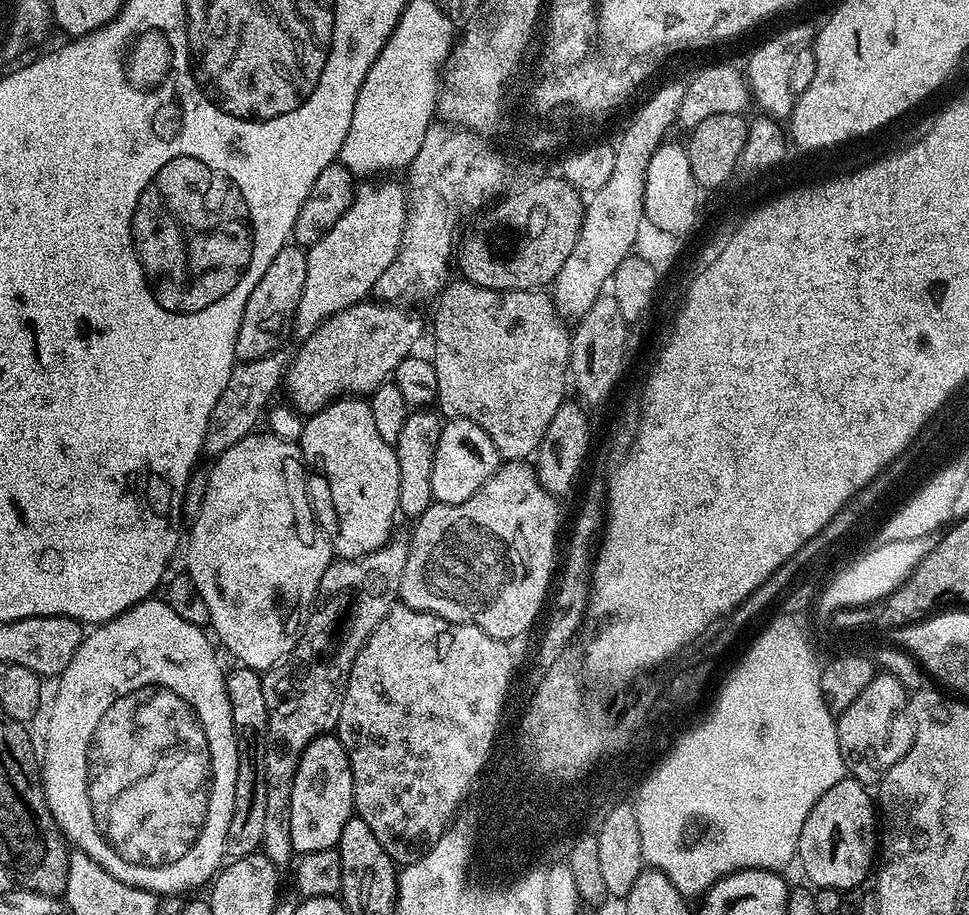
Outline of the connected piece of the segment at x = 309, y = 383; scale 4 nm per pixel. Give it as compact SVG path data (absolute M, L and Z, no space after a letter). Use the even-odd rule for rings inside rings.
M361 302L331 316L314 334L305 337L296 356L291 357L286 373L286 388L291 407L301 414L321 412L327 404L331 404L337 397L355 396L367 397L376 391L377 386L385 383L395 373L397 366L408 356L413 355L420 335L425 335L426 320L416 312L407 312L407 307L397 306L392 302Z

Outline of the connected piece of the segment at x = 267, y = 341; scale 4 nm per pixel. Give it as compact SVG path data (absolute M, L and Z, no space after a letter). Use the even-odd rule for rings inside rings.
M286 246L278 250L274 262L266 266L266 274L258 278L258 286L250 290L242 314L240 329L236 335L236 359L257 360L277 351L287 332L293 331L298 302L302 298L302 286L306 286L306 252L300 246Z

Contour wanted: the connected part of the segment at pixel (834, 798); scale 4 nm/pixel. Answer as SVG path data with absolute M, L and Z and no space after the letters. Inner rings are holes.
M845 778L834 782L834 786L830 786L830 790L826 790L826 794L822 794L822 798L818 798L818 802L814 802L814 810L810 810L810 814L806 814L806 822L802 822L802 834L798 838L798 846L796 847L796 855L798 857L798 864L804 867L804 872L813 880L811 883L816 888L839 888L841 890L849 890L848 888L856 888L868 876L868 871L871 870L872 864L874 868L874 861L878 856L878 808L874 803L874 796L872 796L867 787L861 784L858 780Z

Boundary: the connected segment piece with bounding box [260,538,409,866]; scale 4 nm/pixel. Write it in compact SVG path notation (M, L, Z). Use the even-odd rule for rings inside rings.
M393 538L378 551L371 552L369 556L361 556L359 560L333 559L326 574L322 574L322 582L316 591L314 607L308 617L304 635L283 662L263 673L262 695L266 698L268 733L264 743L266 819L260 848L270 858L270 862L277 866L288 863L291 865L294 860L290 842L290 794L294 792L294 774L298 770L298 762L306 746L310 746L316 736L329 735L335 729L342 714L342 698L350 682L354 658L358 658L358 650L362 650L364 639L378 626L378 622L382 622L382 618L386 618L393 604L397 603L400 595L399 583L402 582L402 572L407 562L408 545L407 539Z

